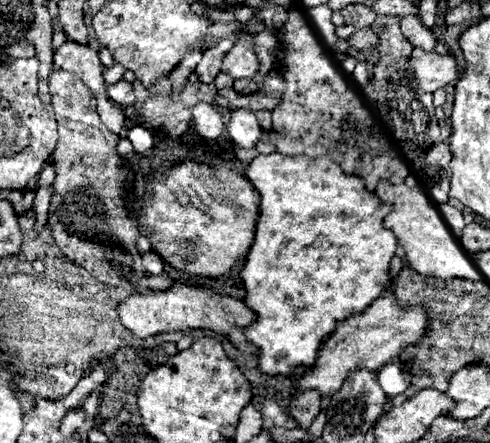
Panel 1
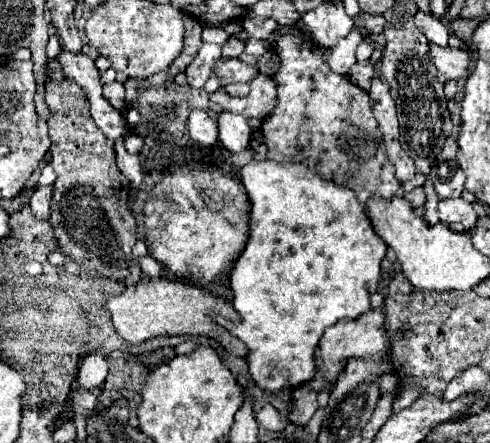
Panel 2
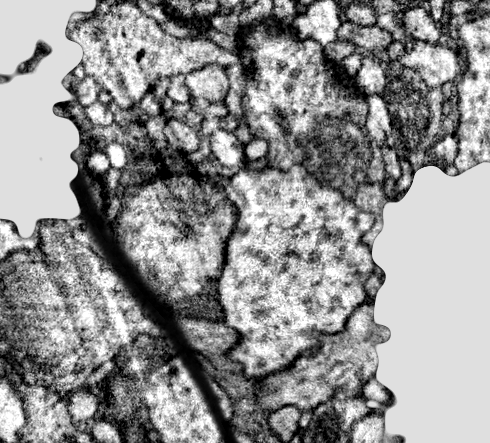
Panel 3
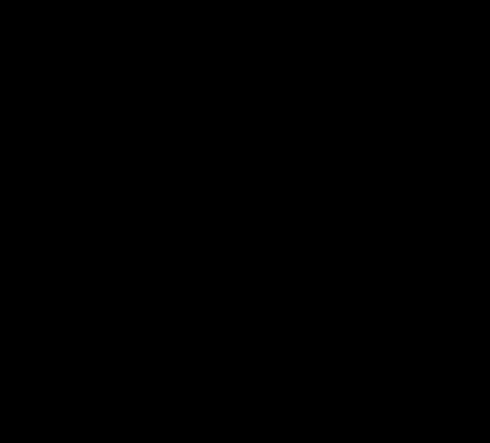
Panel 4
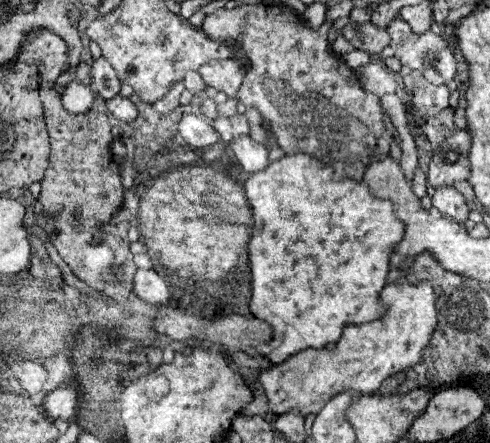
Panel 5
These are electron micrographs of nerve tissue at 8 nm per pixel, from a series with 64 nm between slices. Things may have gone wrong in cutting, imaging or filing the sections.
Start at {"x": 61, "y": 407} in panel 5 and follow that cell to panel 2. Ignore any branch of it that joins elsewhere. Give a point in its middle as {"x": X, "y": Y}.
{"x": 67, "y": 432}

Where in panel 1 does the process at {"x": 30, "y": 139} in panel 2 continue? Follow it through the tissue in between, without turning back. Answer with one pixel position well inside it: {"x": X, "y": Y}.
{"x": 17, "y": 78}

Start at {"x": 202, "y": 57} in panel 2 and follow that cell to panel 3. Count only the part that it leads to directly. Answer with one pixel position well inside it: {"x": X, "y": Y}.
{"x": 179, "y": 93}

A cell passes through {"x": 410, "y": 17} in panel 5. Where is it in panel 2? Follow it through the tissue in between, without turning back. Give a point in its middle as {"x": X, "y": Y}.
{"x": 432, "y": 28}

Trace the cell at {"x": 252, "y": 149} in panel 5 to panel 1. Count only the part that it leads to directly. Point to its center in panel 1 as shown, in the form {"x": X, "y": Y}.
{"x": 244, "y": 127}

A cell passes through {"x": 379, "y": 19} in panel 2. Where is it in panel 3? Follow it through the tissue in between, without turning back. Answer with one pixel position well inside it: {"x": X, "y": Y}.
{"x": 373, "y": 39}

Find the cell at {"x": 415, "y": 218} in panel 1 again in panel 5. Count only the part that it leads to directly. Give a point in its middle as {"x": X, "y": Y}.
{"x": 485, "y": 260}

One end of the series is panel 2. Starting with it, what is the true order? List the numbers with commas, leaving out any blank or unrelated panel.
2, 1, 3, 5

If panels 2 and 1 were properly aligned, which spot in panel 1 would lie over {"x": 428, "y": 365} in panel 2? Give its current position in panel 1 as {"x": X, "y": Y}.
{"x": 436, "y": 359}

